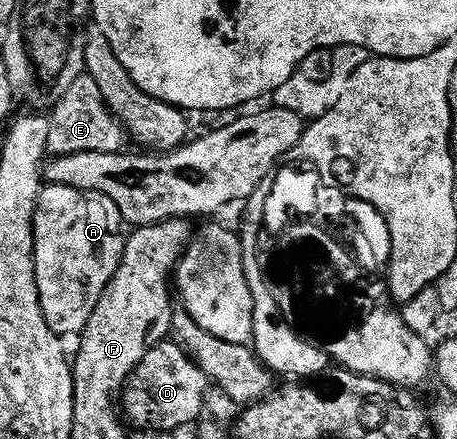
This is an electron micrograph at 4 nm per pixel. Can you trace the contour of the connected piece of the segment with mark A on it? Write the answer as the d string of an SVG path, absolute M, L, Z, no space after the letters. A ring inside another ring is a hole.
M47 185L39 192L33 237L37 293L41 297L45 321L57 336L78 336L85 325L89 325L89 317L93 317L93 309L97 309L97 301L101 301L105 289L119 268L125 242L125 224L121 209L117 209L117 205L113 205L113 201L109 201L109 197L104 195L78 191L75 187Z

